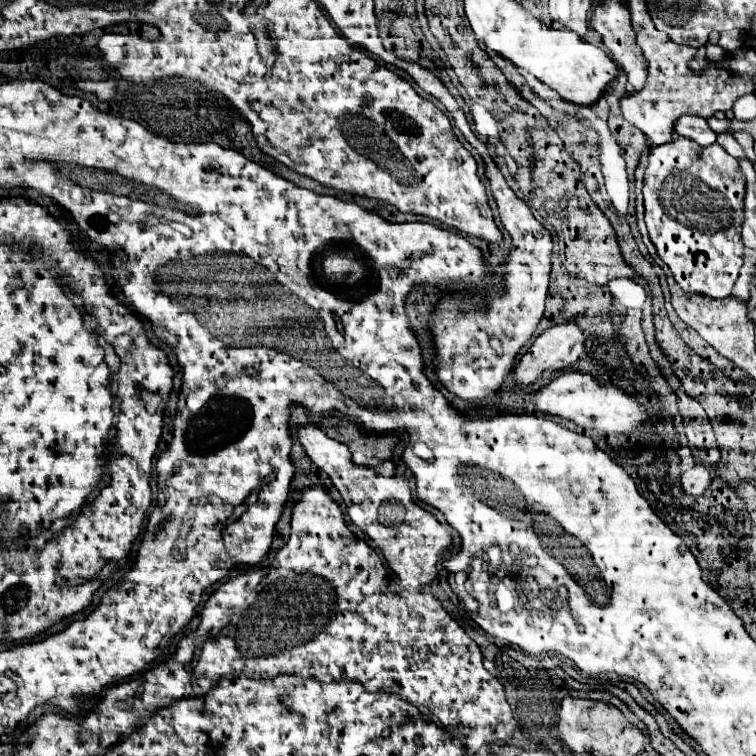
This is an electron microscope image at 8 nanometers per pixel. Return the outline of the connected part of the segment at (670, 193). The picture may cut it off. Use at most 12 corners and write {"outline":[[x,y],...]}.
{"outline":[[718,143],[650,151],[650,241],[690,293],[728,297],[746,179]]}

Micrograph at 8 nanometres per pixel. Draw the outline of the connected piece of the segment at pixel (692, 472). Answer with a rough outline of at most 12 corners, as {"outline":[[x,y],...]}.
{"outline":[[708,465],[682,473],[684,495],[700,497],[710,485]]}

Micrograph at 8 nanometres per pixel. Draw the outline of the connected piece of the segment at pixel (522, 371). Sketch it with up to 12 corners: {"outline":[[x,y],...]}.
{"outline":[[550,327],[522,355],[514,381],[528,387],[544,373],[572,367],[584,333]]}

